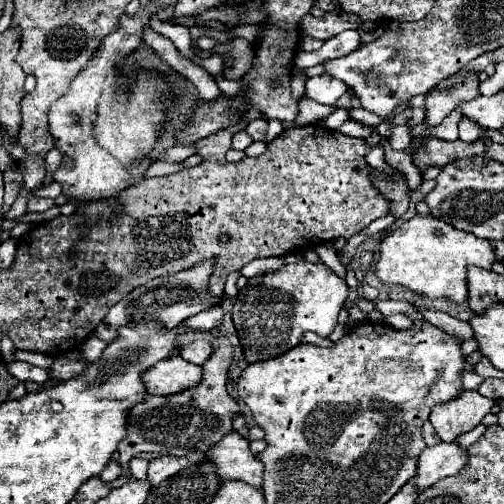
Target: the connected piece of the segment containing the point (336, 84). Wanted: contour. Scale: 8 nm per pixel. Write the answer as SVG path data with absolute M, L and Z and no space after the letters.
M310 77L306 79L306 97L322 103L322 105L334 105L344 93L352 91L344 81L332 79L332 77Z

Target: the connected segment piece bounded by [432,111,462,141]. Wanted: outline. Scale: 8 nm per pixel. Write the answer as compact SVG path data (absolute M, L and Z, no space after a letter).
M452 111L452 115L448 115L448 119L444 119L444 123L440 123L440 127L436 127L436 131L432 131L432 135L440 137L444 141L456 141L460 119L462 119L462 115L458 111Z

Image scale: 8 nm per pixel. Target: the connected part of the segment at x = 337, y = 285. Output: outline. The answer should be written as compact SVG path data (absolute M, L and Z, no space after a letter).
M298 263L282 265L278 271L256 275L248 279L246 287L238 291L232 321L240 335L248 363L278 357L300 343L304 331L330 335L336 327L340 309L348 299L346 281L336 275L326 263Z

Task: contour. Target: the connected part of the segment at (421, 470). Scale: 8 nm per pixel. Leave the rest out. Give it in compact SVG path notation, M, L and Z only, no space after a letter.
M442 441L434 447L426 447L420 455L418 473L414 481L418 487L426 489L448 475L456 475L456 471L460 471L460 467L464 467L466 461L468 461L468 453L456 441L452 443Z

